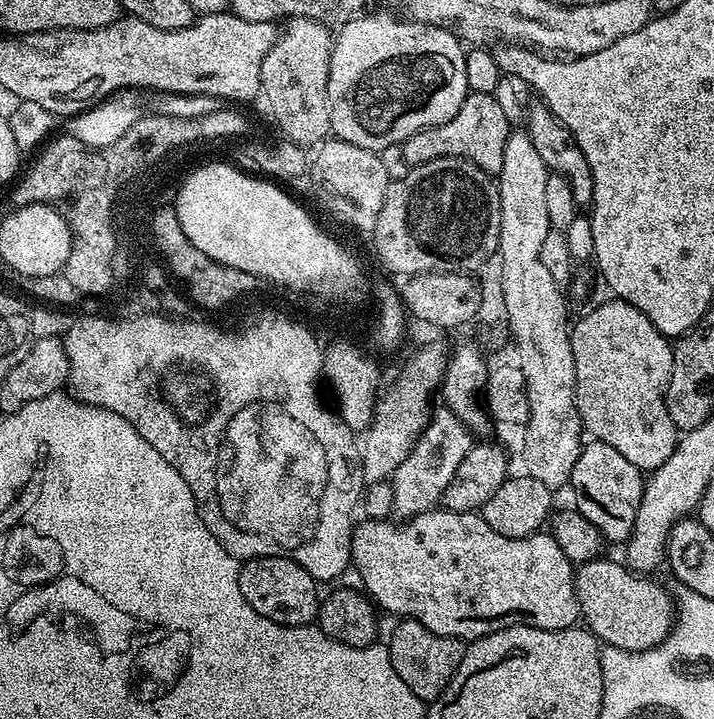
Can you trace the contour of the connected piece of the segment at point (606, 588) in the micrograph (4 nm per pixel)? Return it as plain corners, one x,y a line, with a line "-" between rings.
597,558
575,569
576,597
583,623
601,645
641,652
658,646
672,631
674,596
651,575
632,571
627,563

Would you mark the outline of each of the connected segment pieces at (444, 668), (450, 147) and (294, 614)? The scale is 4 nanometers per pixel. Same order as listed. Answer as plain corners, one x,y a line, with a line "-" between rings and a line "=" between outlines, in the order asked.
404,618
397,624
400,625
393,630
392,637
386,640
386,647
398,678
402,678
402,682
406,682
410,690
414,690
419,700
425,702
437,700
444,693
444,688
462,662
465,641
453,636
434,634
417,620
=
469,91
454,118
438,126
418,130
409,140
404,141
402,147
406,162
409,166
415,166
434,162
434,158
453,156
474,162
474,166
478,166
486,173
499,174
502,170
502,154
506,154
506,138
510,125
503,106
496,99
497,97
490,93
=
253,556
240,565
238,586
242,586
242,598
270,622
293,628
299,624
312,624
318,616
318,582
309,572
302,570
298,562
285,556

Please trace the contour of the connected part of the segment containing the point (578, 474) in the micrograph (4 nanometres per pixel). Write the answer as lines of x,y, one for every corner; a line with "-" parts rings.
592,440
585,443
578,454
578,462
574,462
574,470
570,481
574,507
581,512
604,535
609,545
623,545
628,535
634,530
634,518
638,518
638,506
642,502
645,477
641,469
635,468
614,446
606,446
606,442

